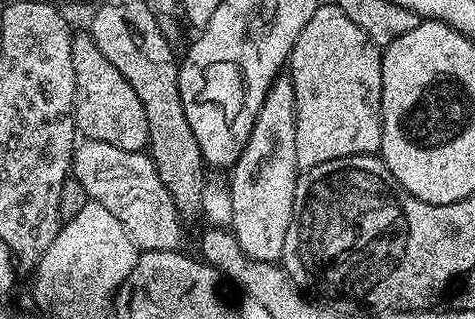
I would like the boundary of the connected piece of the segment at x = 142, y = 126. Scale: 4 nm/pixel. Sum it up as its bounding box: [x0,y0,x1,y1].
[72,34,150,152]

